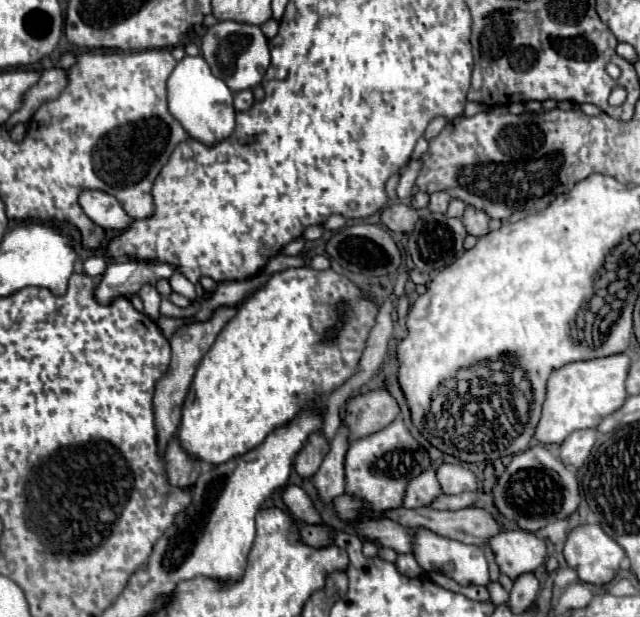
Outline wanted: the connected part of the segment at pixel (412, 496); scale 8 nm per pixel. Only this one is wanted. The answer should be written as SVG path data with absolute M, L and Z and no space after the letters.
M425 470L415 480L411 480L411 484L407 484L405 498L403 498L403 506L405 508L427 506L439 494L441 494L441 490L439 490L439 482L435 478L435 470Z

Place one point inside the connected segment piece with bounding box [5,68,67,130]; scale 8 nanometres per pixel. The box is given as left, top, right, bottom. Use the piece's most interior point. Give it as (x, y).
(52, 81)

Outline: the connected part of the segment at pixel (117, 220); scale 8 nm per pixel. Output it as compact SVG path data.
M81 190L79 206L95 224L105 230L125 230L131 222L121 204L101 190Z

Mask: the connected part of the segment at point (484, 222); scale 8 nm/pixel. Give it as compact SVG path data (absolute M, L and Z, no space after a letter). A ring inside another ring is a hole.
M467 206L465 214L463 214L463 226L467 228L467 234L471 234L475 238L483 238L489 232L489 218L485 212Z

